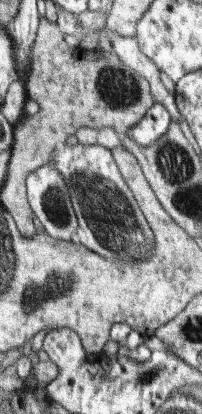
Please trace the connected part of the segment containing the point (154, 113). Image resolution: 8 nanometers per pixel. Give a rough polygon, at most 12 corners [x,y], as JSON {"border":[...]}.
{"border":[[155,101],[127,134],[148,147],[166,134],[170,112]]}

